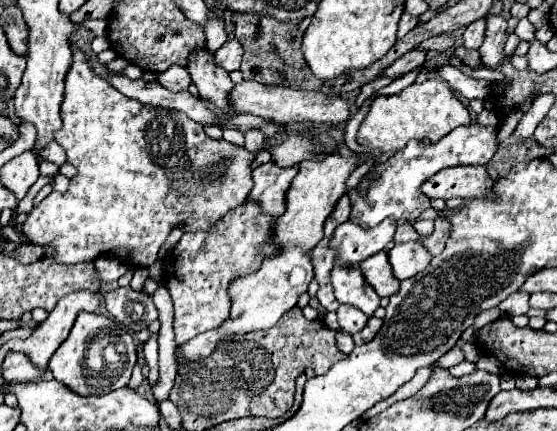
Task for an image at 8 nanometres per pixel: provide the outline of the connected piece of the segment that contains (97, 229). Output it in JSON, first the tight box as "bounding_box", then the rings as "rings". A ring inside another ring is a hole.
{"bounding_box":[22,43,256,267],"rings":[[[72,43],[72,65],[68,69],[68,77],[64,79],[64,99],[62,99],[62,105],[60,105],[60,117],[62,117],[62,129],[56,133],[56,143],[60,143],[68,155],[68,163],[72,163],[76,169],[78,169],[78,175],[72,179],[70,183],[70,189],[66,193],[58,193],[54,191],[50,197],[46,197],[40,205],[36,205],[30,213],[28,213],[28,219],[24,221],[22,225],[22,231],[24,235],[28,237],[30,243],[34,245],[52,245],[56,249],[56,261],[60,263],[82,263],[82,261],[94,261],[96,257],[102,257],[102,255],[108,255],[108,257],[118,257],[120,261],[132,265],[132,267],[150,267],[154,261],[156,261],[156,253],[160,249],[160,245],[166,241],[168,233],[174,229],[174,225],[178,223],[184,223],[184,229],[186,231],[202,231],[202,229],[210,229],[214,223],[218,223],[228,211],[236,209],[238,205],[244,203],[244,199],[248,197],[250,189],[252,189],[252,161],[256,155],[248,153],[244,147],[226,147],[222,145],[224,141],[214,141],[210,139],[202,125],[188,119],[184,113],[180,111],[172,111],[172,109],[160,109],[160,107],[148,107],[148,105],[142,105],[138,103],[136,99],[128,99],[124,97],[122,93],[118,93],[106,79],[98,77],[86,55],[80,51],[80,47],[76,43]]]}

